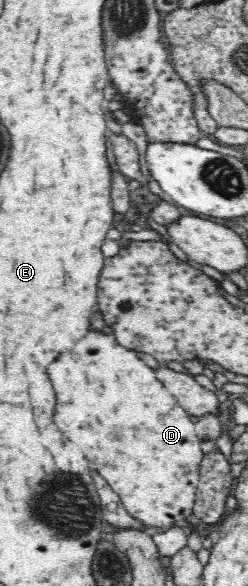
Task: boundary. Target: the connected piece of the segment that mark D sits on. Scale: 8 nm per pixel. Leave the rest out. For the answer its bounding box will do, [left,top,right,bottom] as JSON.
[48,329,205,532]

